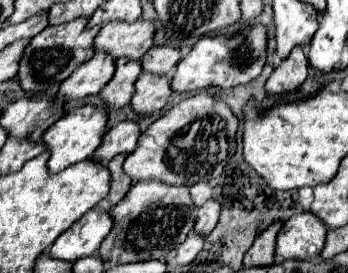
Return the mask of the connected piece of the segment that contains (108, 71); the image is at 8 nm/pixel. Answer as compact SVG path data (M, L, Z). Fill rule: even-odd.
M95 52L93 58L81 64L77 72L73 72L73 76L69 76L61 84L57 96L61 96L65 102L71 102L85 98L89 94L97 94L113 78L113 74L115 74L113 56L109 56L107 52Z

